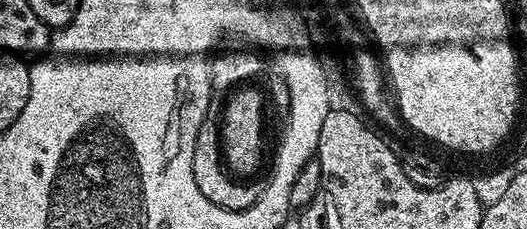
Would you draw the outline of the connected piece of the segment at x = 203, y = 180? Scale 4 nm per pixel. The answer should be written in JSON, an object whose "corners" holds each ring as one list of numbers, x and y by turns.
{"corners":[[222,53,218,57,213,56,210,61,212,70,212,94,206,115,202,119,202,127,198,127,198,135,194,139,194,159,192,160,192,174,194,183,198,183,198,191,223,209,230,211,242,211,255,205,262,192,261,186,249,183,244,179,237,179,229,174,223,160,220,148,220,122,224,111,224,104,237,87,243,86,260,69,259,61,250,53]]}

